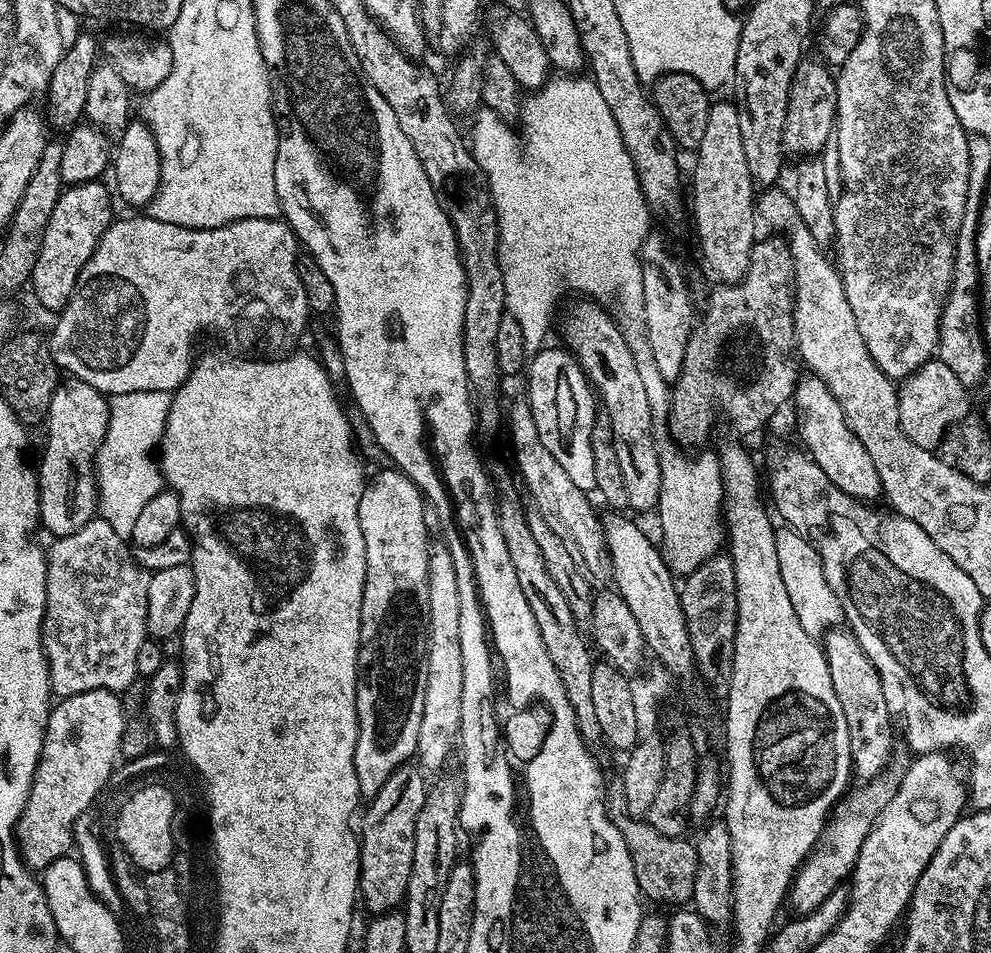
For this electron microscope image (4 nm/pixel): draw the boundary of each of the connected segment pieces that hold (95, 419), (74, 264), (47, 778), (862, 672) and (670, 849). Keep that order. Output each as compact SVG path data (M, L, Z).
M75 378L57 383L52 401L48 407L46 425L48 424L48 441L44 444L44 457L38 463L38 479L40 482L40 524L53 537L59 538L74 534L74 530L82 530L86 522L90 522L98 512L96 494L96 450L104 440L108 429L108 400L105 393L98 391L94 385Z
M87 180L84 184L74 184L61 191L48 219L30 277L30 288L36 291L35 299L43 307L59 313L68 305L68 299L76 291L96 243L114 219L111 199L109 185L107 188L100 180Z
M86 690L82 694L74 694L73 696L65 696L49 711L48 725L44 727L44 745L40 751L40 761L36 767L34 774L34 782L30 786L30 794L26 798L26 806L20 815L20 821L16 824L15 838L16 847L20 850L20 859L33 873L43 873L46 866L50 866L50 862L54 862L58 858L69 855L74 848L74 837L72 835L72 827L76 825L76 821L85 815L84 812L88 807L97 803L100 792L104 788L105 782L110 778L112 769L117 767L118 757L120 756L120 743L122 742L122 730L126 723L126 715L124 716L124 708L120 705L121 697L115 692L107 692L106 690Z
M837 626L823 637L822 647L824 657L828 659L828 669L830 670L830 682L834 682L834 694L838 694L838 702L842 702L842 714L846 714L846 730L850 730L850 750L852 751L852 770L857 777L861 776L861 781L871 782L881 775L880 772L888 764L888 759L892 756L892 724L894 725L894 717L892 711L886 706L886 694L882 690L882 678L878 674L878 670L874 666L874 662L870 662L870 658L866 654L866 650L862 650L862 646L856 641L856 635L847 627Z
M623 783L609 787L606 792L608 815L614 826L622 834L626 846L630 850L630 858L634 862L634 878L640 887L641 897L652 900L665 900L672 906L684 906L691 901L694 890L694 878L698 870L696 845L691 839L678 836L663 836L648 824L647 819L630 816L626 810Z

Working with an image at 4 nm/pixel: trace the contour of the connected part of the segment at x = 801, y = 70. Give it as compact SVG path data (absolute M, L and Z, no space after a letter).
M801 59L800 65L796 67L794 78L790 82L790 94L786 102L786 118L782 130L784 151L789 157L803 158L823 153L823 148L827 144L829 147L834 136L836 76L827 63L816 60Z

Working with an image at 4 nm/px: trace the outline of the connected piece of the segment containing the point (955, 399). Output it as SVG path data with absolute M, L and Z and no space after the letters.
M938 358L927 360L917 372L904 377L898 388L898 414L904 433L918 446L929 450L940 447L940 440L955 420L968 411L968 396L958 377Z

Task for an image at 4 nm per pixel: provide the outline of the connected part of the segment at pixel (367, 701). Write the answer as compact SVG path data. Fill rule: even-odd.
M399 470L391 471L380 472L365 483L362 502L358 506L366 546L366 578L360 615L360 659L356 670L356 713L360 733L354 750L354 770L358 774L358 790L364 798L376 796L386 778L415 757L418 726L422 726L422 702L426 698L426 500L410 477Z

